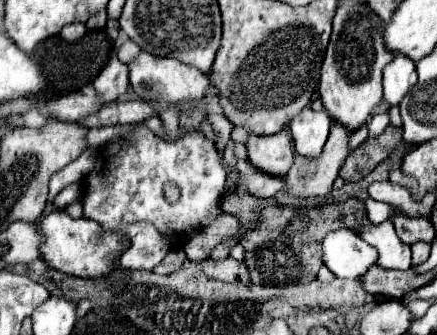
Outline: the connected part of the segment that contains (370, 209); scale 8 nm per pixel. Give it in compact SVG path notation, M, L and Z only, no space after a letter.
M366 199L365 201L368 219L378 225L392 217L392 207L388 203L378 202L374 199Z

